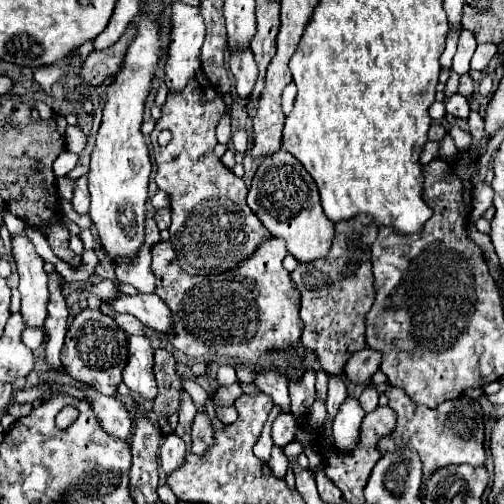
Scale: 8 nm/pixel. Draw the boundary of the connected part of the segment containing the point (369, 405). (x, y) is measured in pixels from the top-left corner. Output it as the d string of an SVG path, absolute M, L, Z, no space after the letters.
M369 385L369 387L361 393L359 403L361 403L361 407L363 407L363 411L365 411L365 413L371 413L371 411L375 411L375 409L377 409L377 399L379 399L377 389L375 389L373 385Z

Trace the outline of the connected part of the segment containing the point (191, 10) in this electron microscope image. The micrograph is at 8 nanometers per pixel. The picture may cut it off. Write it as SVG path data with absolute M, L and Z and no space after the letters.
M173 1L173 31L169 45L169 61L165 65L165 85L169 93L181 93L189 79L201 71L199 49L203 45L205 25L197 7Z

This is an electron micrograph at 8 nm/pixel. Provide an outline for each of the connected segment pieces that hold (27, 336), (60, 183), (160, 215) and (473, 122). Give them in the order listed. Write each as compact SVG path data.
M25 329L21 335L21 341L29 347L29 349L37 349L45 339L45 331L41 329Z
M59 177L59 179L57 179L57 191L59 191L59 197L61 197L61 199L71 201L71 197L73 197L73 187L75 187L75 179L69 179L69 177Z
M165 207L165 209L153 209L153 219L157 223L157 227L163 231L171 225L171 211Z
M471 110L468 117L468 126L469 132L474 139L480 140L484 137L484 119L478 112Z

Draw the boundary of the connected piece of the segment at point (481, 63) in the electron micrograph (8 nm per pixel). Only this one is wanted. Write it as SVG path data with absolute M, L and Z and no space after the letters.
M478 44L473 59L471 59L471 69L487 69L489 59L494 57L497 52L498 46L496 44Z

